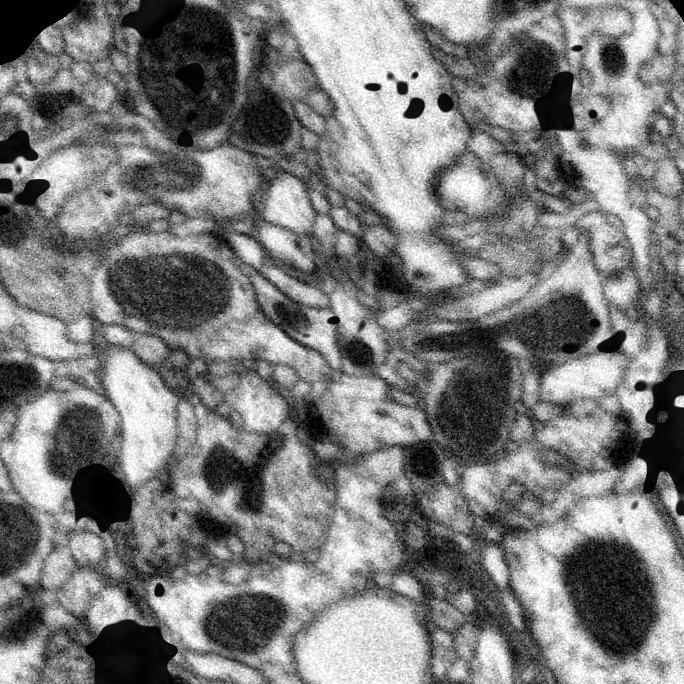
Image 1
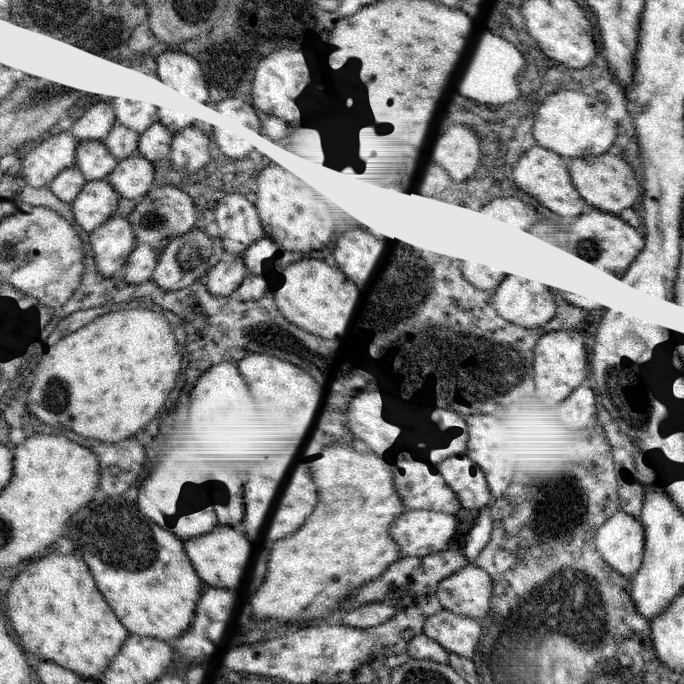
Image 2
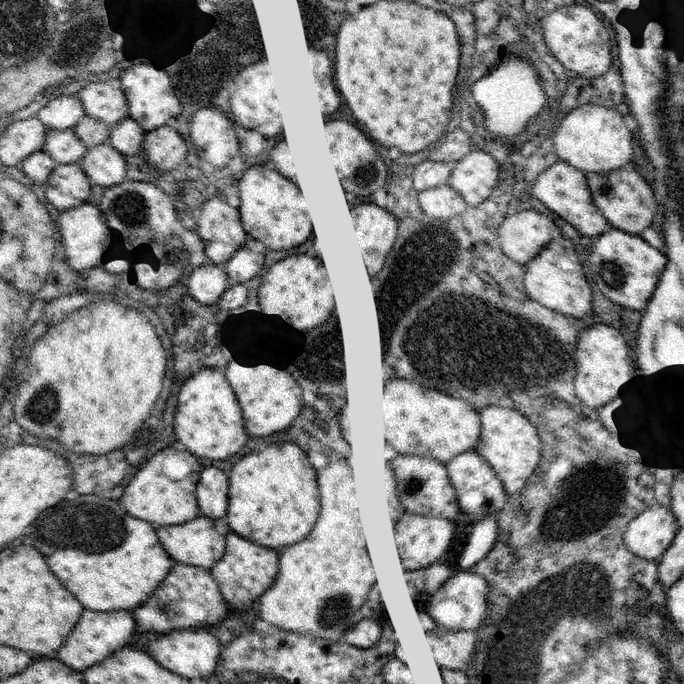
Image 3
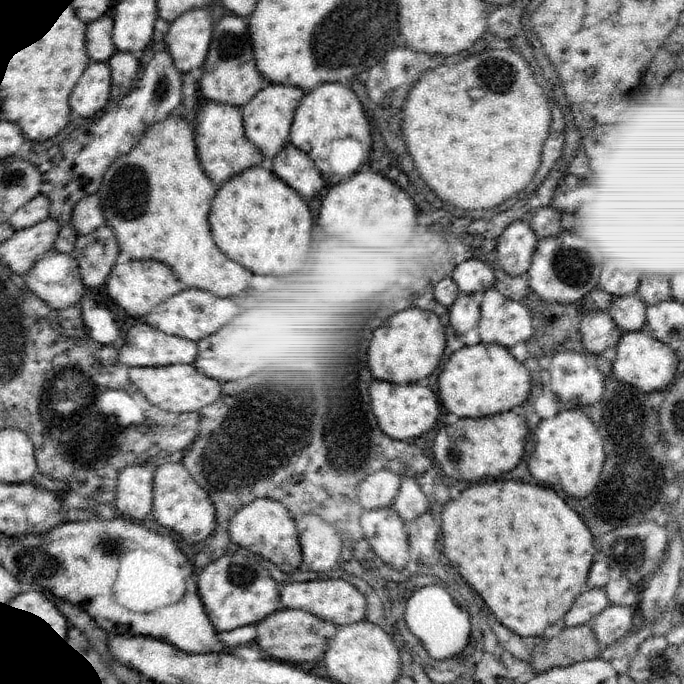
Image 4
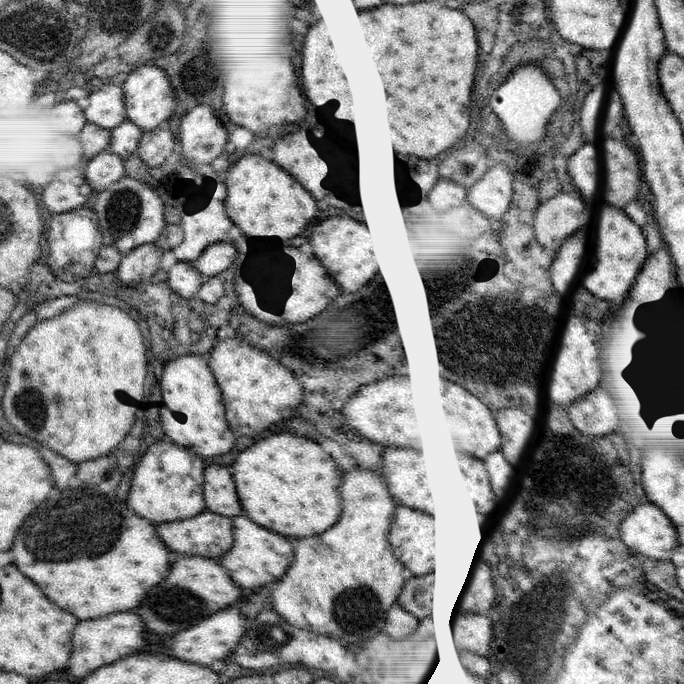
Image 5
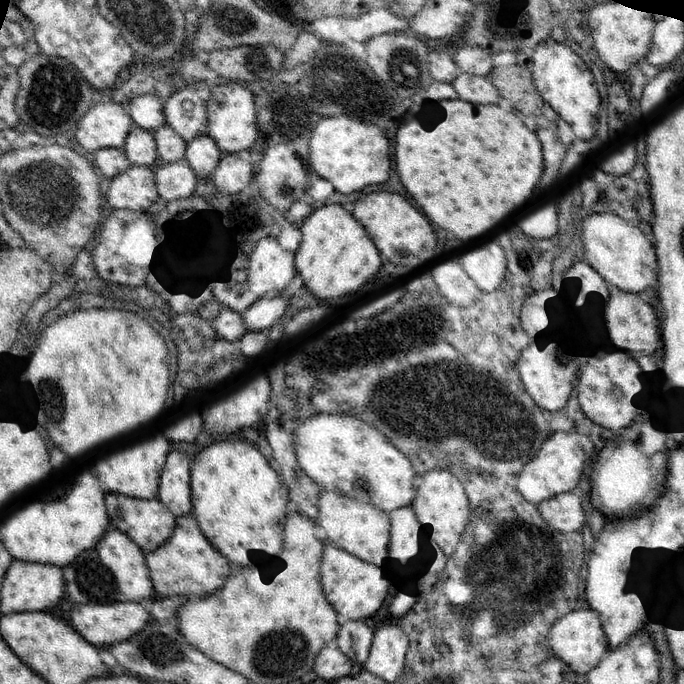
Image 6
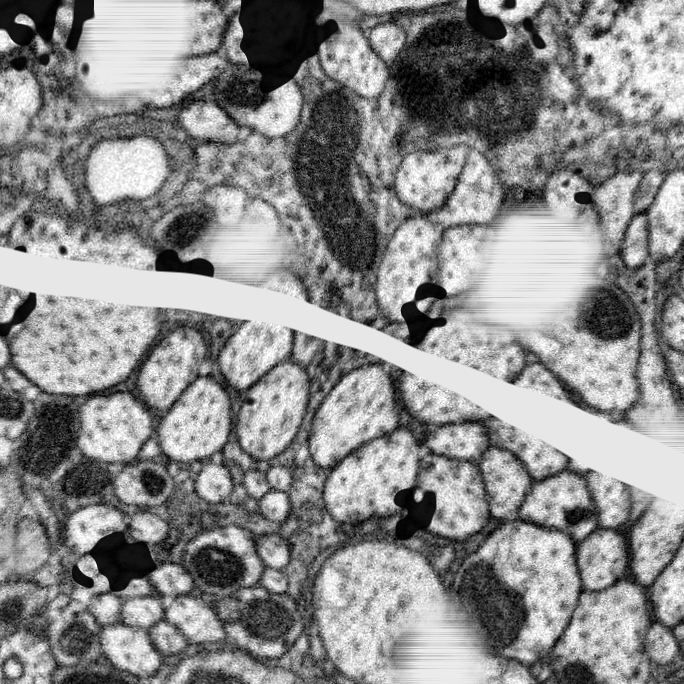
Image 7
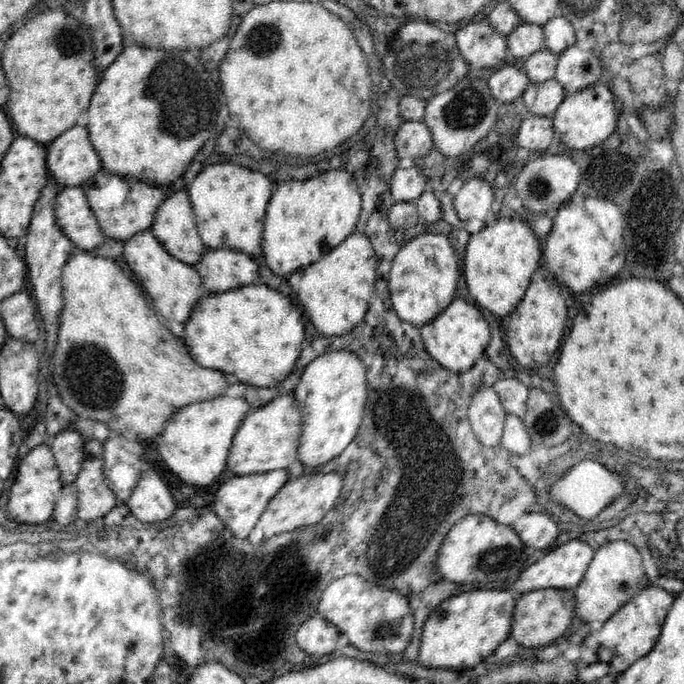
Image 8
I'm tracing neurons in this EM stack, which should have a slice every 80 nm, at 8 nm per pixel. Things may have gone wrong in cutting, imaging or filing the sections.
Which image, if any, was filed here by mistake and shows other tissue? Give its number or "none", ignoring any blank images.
1

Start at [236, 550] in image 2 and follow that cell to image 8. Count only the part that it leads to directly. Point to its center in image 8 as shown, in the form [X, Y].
[175, 230]

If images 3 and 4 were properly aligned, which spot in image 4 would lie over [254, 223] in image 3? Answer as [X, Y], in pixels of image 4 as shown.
[490, 355]

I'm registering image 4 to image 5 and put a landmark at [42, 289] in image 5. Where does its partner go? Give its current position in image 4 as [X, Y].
[570, 150]

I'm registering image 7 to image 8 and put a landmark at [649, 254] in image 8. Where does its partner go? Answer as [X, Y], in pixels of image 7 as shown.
[60, 413]

